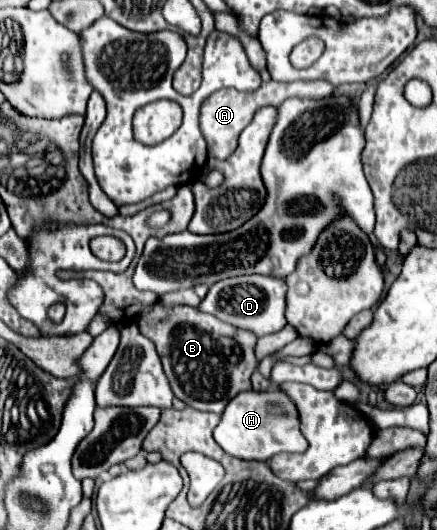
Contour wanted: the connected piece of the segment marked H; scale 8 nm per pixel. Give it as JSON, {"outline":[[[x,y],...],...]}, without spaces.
{"outline":[[[270,387],[270,391],[244,391],[242,395],[236,395],[222,413],[222,421],[214,429],[214,439],[228,455],[258,461],[268,461],[284,451],[302,453],[308,449],[308,441],[300,431],[298,409],[280,387]]]}

